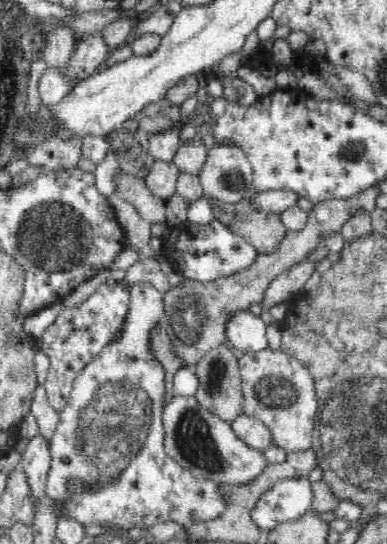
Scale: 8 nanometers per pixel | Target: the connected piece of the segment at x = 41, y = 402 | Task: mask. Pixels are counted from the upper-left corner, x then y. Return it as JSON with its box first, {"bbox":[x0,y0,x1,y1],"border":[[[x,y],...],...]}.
{"bbox":[30,383,59,448],"border":[[[39,383],[39,385],[36,385],[32,395],[30,411],[36,417],[39,425],[38,435],[46,441],[50,448],[55,429],[57,429],[57,424],[59,423],[59,414],[49,404],[45,384]]]}

